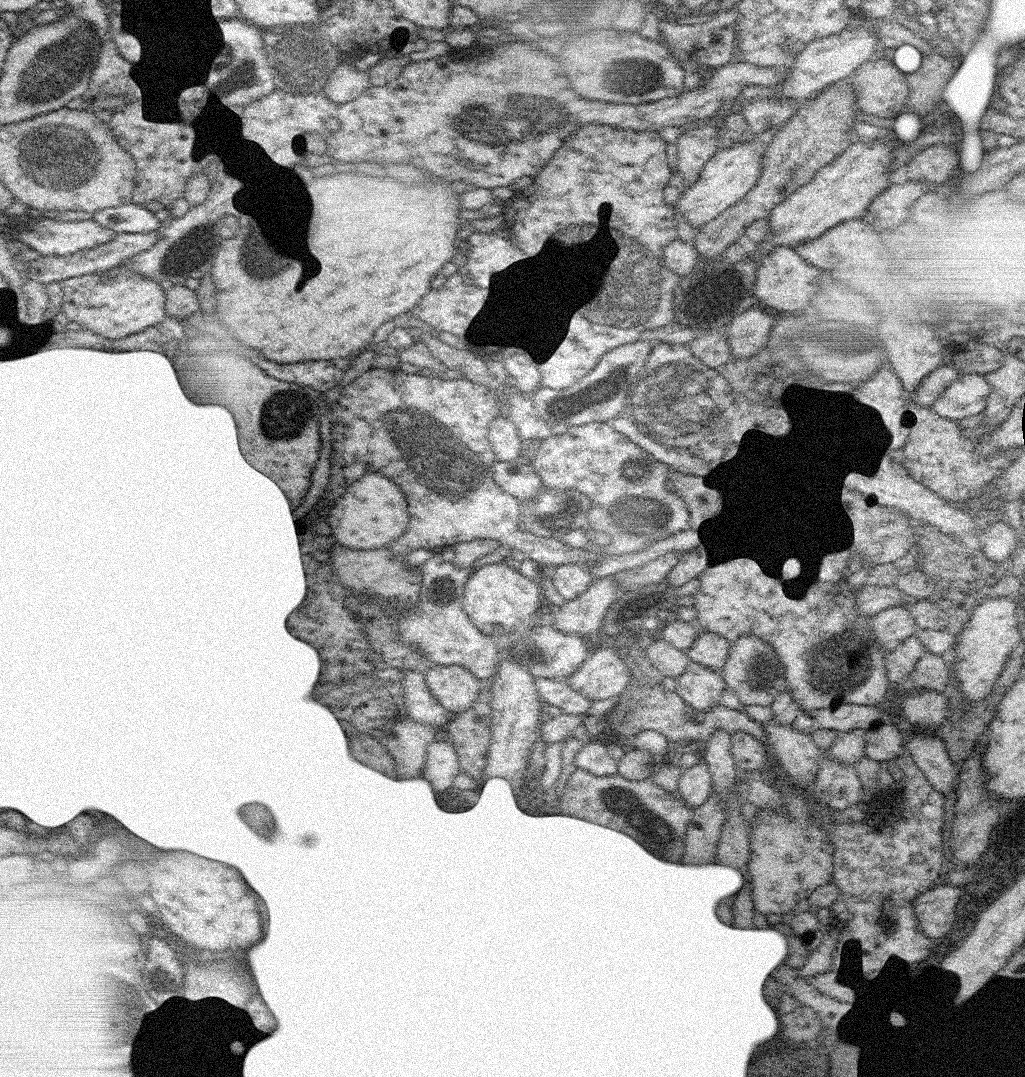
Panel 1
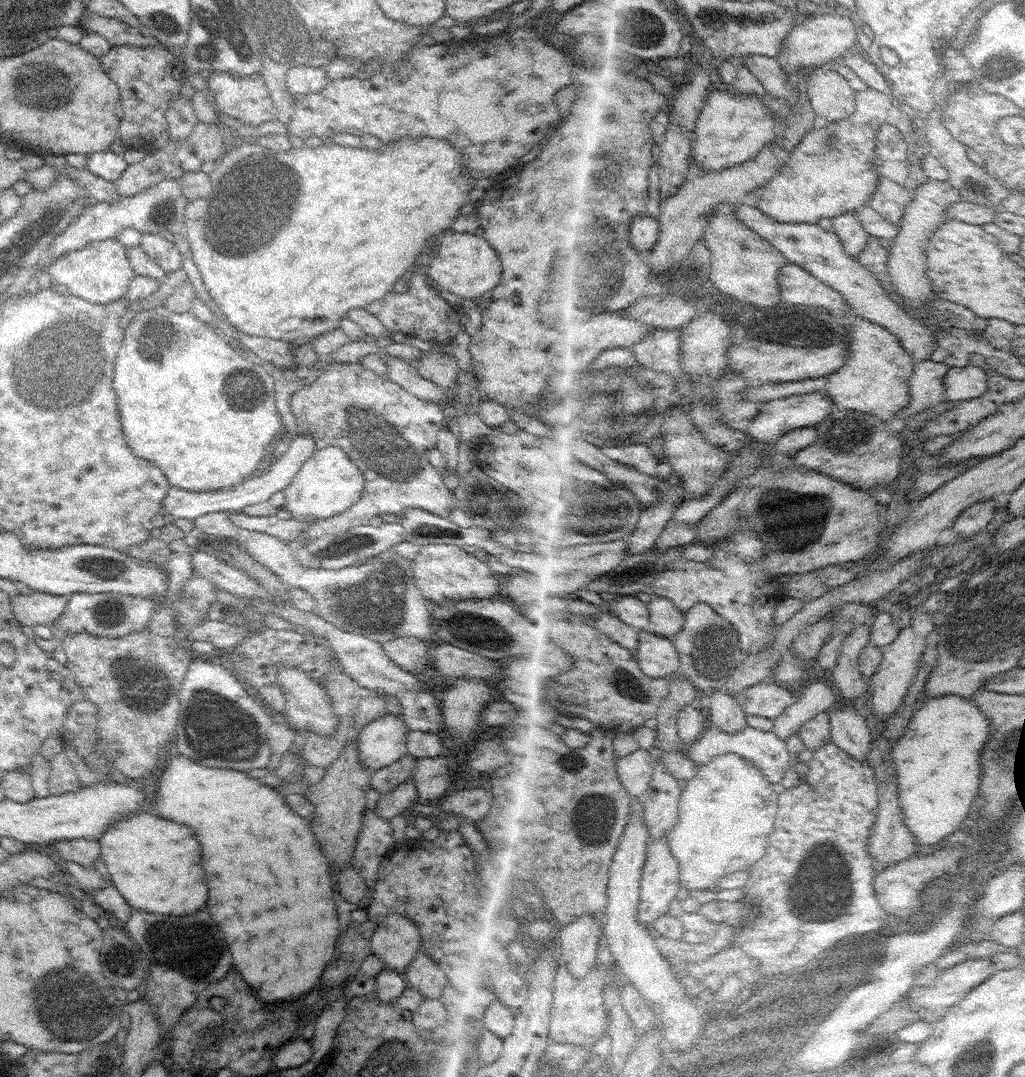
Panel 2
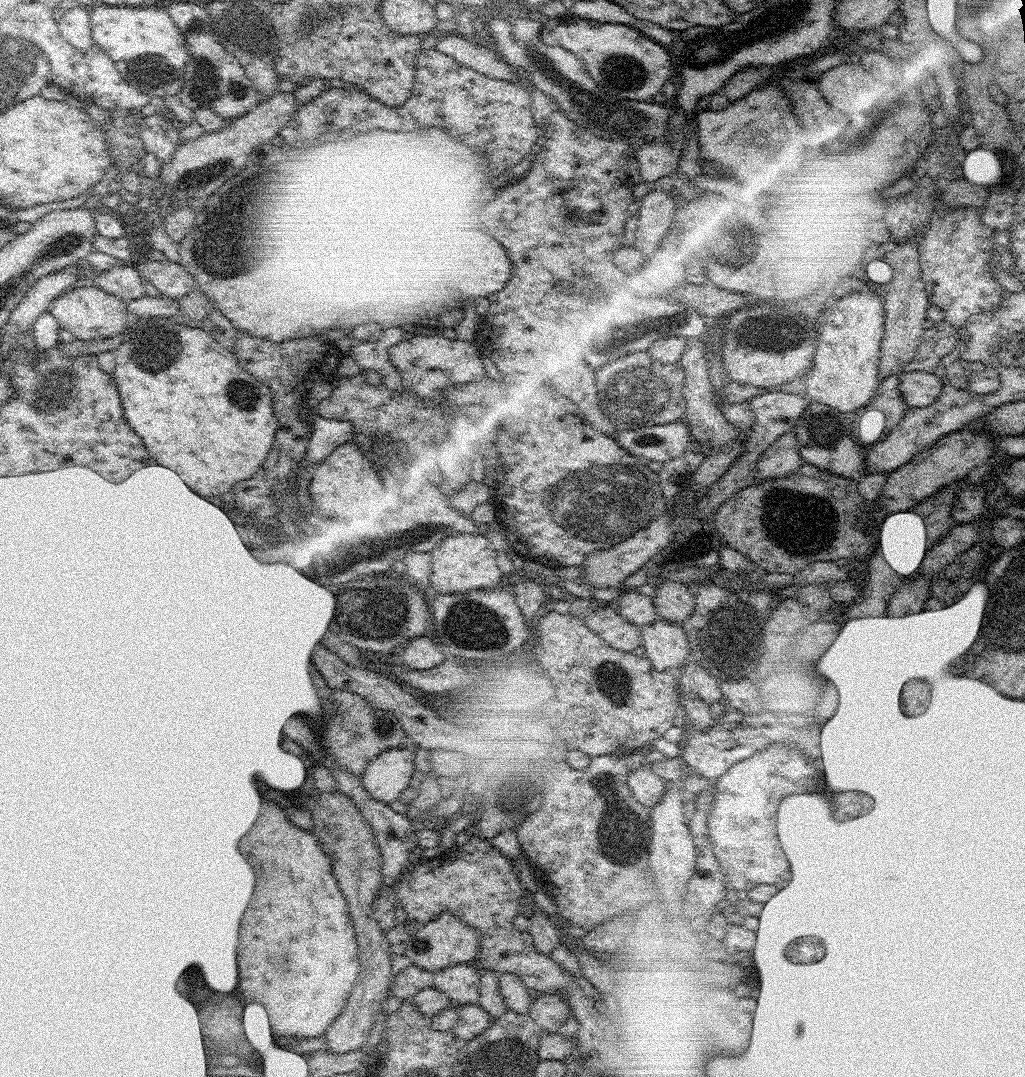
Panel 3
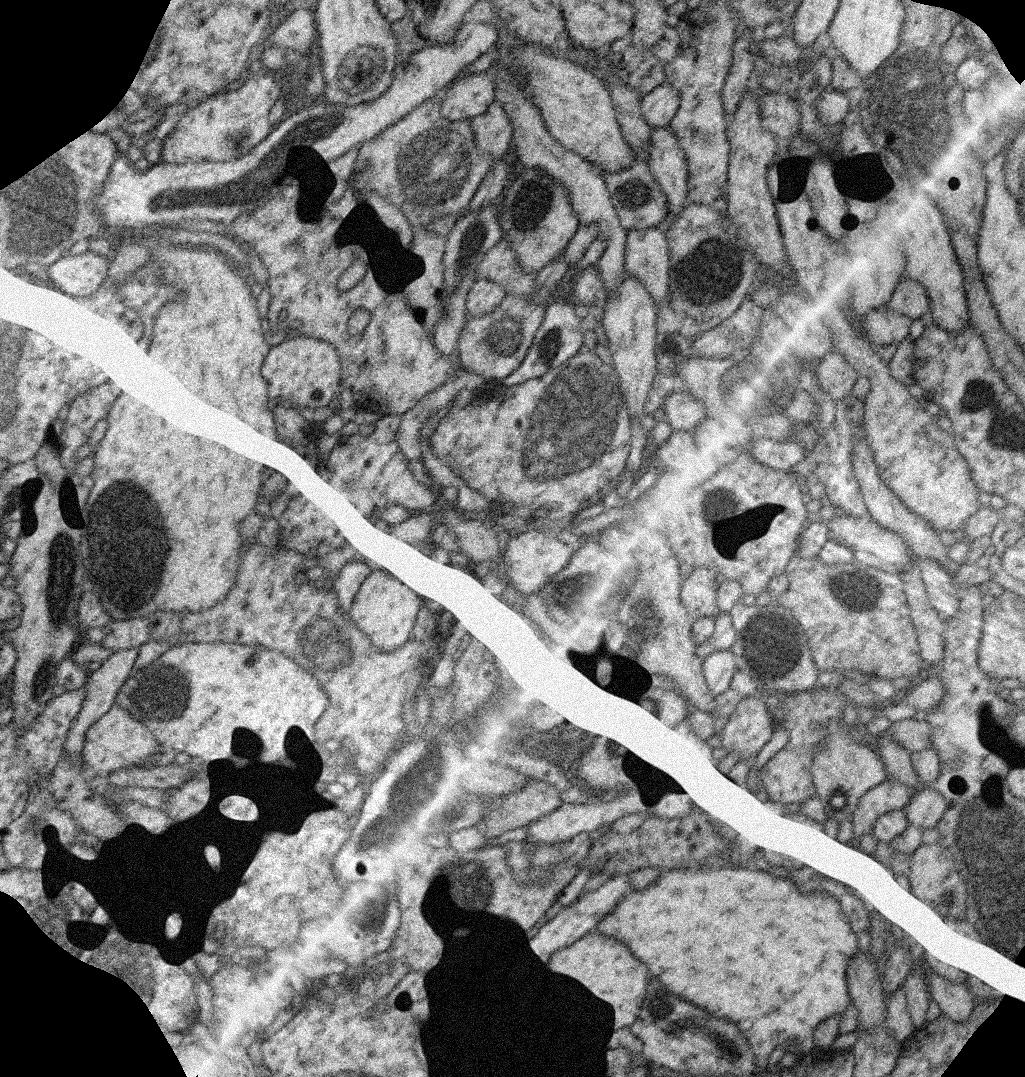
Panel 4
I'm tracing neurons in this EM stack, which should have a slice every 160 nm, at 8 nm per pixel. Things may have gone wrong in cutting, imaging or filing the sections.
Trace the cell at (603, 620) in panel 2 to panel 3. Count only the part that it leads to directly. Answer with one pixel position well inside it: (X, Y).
(606, 623)

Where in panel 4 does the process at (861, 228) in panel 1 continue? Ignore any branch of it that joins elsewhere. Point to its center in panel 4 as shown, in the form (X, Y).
(470, 95)

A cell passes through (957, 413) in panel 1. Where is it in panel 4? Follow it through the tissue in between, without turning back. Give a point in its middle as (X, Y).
(660, 107)

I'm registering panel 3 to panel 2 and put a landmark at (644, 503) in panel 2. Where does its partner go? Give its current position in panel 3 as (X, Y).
(663, 491)

